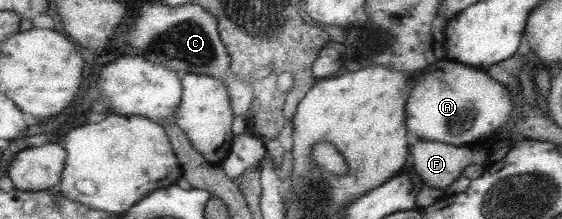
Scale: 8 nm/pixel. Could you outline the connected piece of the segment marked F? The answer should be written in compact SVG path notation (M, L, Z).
M418 139L411 146L414 174L424 185L445 193L445 189L461 177L461 171L468 165L487 167L489 146L455 146L439 141Z

